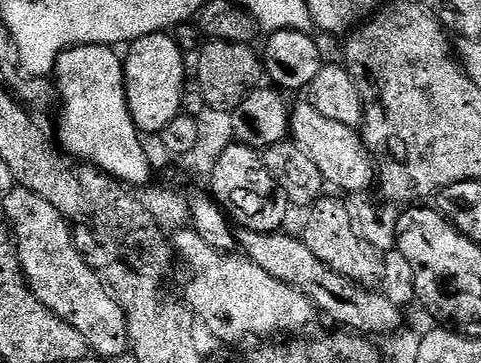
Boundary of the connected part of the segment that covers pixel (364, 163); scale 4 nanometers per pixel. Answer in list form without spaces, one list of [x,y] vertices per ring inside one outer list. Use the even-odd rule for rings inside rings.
[[[301,101],[291,104],[288,130],[291,142],[296,143],[302,153],[314,161],[314,165],[318,165],[318,173],[322,173],[329,188],[341,187],[344,193],[364,193],[369,190],[367,187],[371,183],[373,186],[377,178],[376,169],[357,128],[341,125],[339,121],[329,121],[318,113],[318,109],[314,109],[312,103]]]

